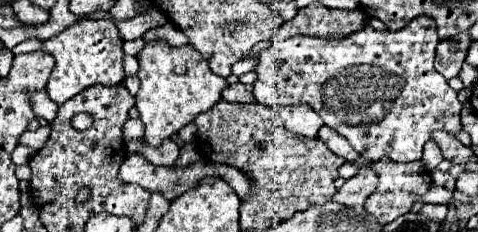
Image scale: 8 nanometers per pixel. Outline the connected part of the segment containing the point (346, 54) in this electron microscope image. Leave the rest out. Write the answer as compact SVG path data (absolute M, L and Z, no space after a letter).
M419 16L413 18L403 30L397 32L377 32L371 26L365 26L363 30L347 36L347 38L287 38L281 42L273 42L269 48L261 50L257 54L257 64L255 64L255 74L257 80L253 84L253 96L259 104L267 104L271 108L275 106L289 106L289 104L309 104L321 118L323 122L337 130L341 136L345 136L349 140L349 144L359 152L359 156L363 156L367 162L375 162L379 158L391 158L395 162L413 162L413 160L421 160L421 152L425 142L429 140L429 134L435 130L445 130L449 134L457 134L461 130L461 102L457 100L457 92L447 84L447 80L433 68L433 60L435 60L435 48L437 48L439 36L437 36L437 28L435 28L435 20L427 18L427 16Z

